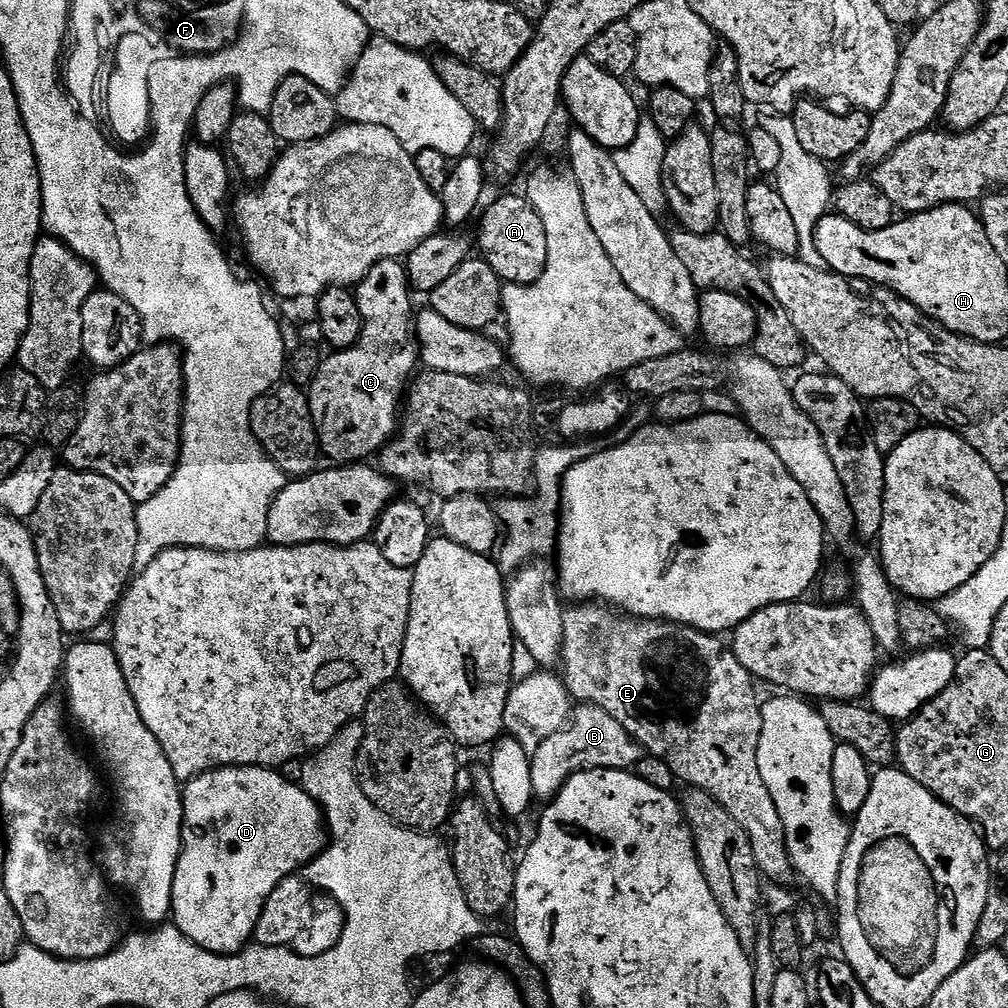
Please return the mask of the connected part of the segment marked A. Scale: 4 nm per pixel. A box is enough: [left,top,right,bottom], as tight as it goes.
[478,195,546,284]

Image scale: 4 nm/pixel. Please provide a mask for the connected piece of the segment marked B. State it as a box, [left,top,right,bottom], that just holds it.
[531,704,641,801]

